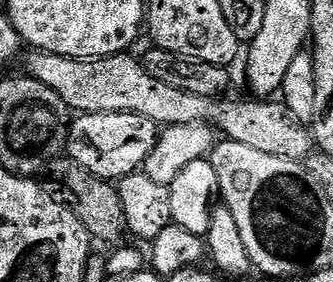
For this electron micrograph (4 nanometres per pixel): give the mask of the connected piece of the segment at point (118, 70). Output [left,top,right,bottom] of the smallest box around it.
[26,52,313,162]

